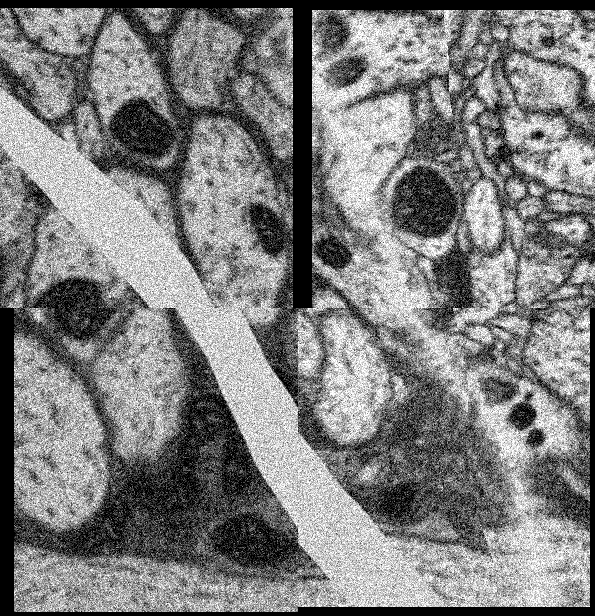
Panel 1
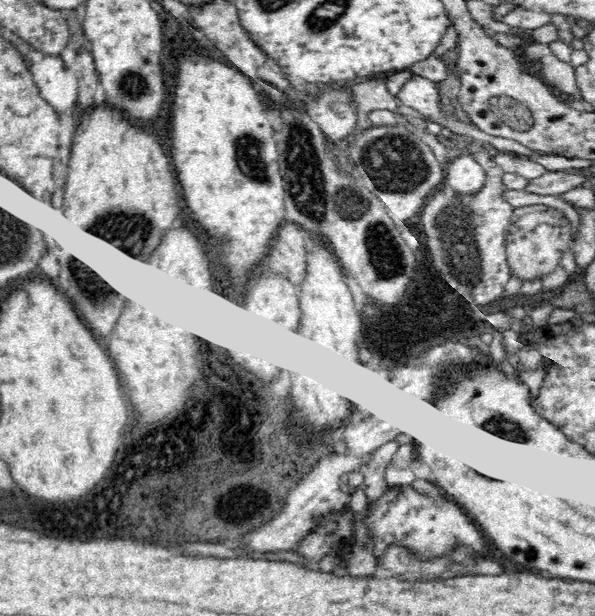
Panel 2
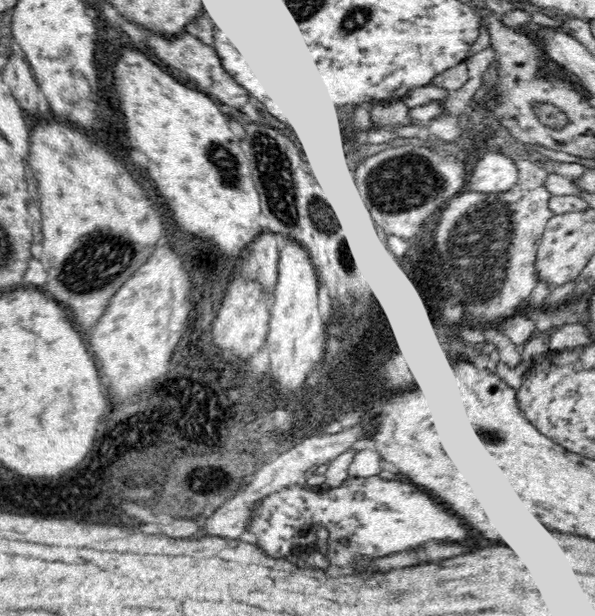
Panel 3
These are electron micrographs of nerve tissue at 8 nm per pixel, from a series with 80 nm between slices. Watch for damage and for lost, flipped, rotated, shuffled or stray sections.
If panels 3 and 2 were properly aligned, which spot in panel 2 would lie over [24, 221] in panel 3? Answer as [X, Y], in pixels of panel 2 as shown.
[46, 179]

